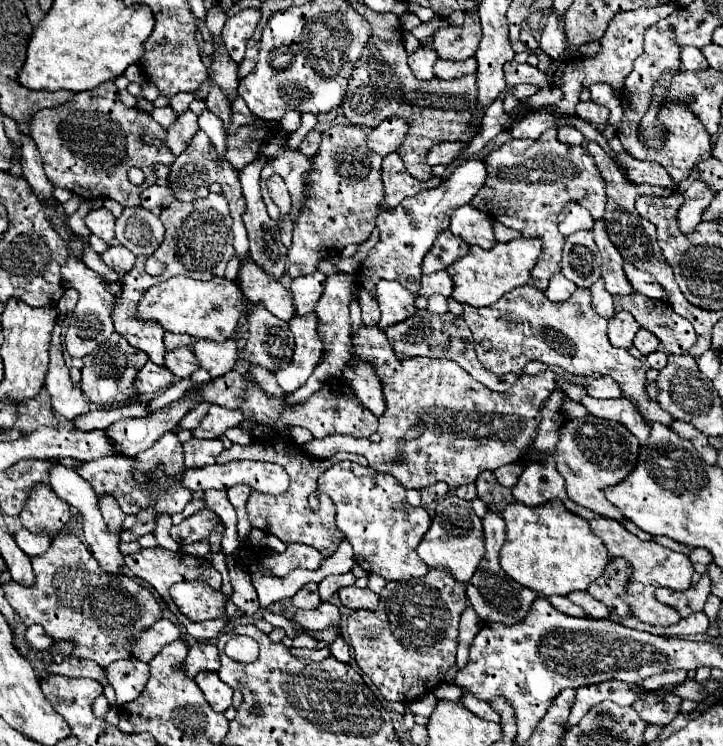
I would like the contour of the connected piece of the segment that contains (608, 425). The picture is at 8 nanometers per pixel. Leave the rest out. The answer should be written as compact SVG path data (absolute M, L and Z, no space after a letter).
M597 416L569 420L561 428L561 440L555 450L557 470L567 482L569 498L601 516L615 518L617 522L623 522L623 516L617 512L617 508L613 508L613 504L609 504L609 500L605 500L603 490L625 480L625 476L633 472L633 466L637 466L637 456L639 440L623 424Z

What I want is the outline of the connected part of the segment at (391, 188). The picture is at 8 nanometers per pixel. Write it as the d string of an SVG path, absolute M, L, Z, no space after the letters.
M393 152L383 158L383 184L385 184L383 208L395 208L403 198L413 196L421 190L439 186L441 178L431 178L427 182L413 180L413 176L409 176L409 172L405 172L401 158Z

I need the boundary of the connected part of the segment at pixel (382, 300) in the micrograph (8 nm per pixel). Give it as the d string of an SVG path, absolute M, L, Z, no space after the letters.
M379 280L377 284L377 302L381 308L379 326L387 328L399 320L405 320L415 312L415 294L411 294L405 286L389 280Z

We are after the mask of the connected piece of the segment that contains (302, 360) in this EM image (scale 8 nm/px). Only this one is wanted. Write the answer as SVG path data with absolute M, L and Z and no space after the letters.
M297 314L289 322L289 328L295 336L293 360L287 368L275 372L275 378L285 392L295 392L297 388L301 388L305 384L305 380L311 376L313 368L319 364L323 346L321 346L321 338L315 334L315 328L317 328L315 314L305 314L305 316Z

